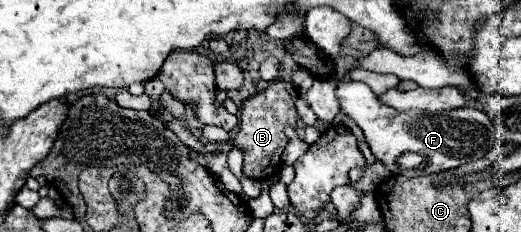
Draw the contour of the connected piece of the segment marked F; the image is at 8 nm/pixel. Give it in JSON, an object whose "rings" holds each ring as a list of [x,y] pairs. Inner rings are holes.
{"rings":[[[339,82],[337,100],[341,114],[349,116],[365,134],[365,140],[377,160],[381,160],[391,174],[427,176],[431,172],[451,170],[461,164],[483,158],[497,142],[497,130],[483,110],[473,106],[445,110],[445,112],[397,112],[383,106],[371,88],[363,82]]]}

